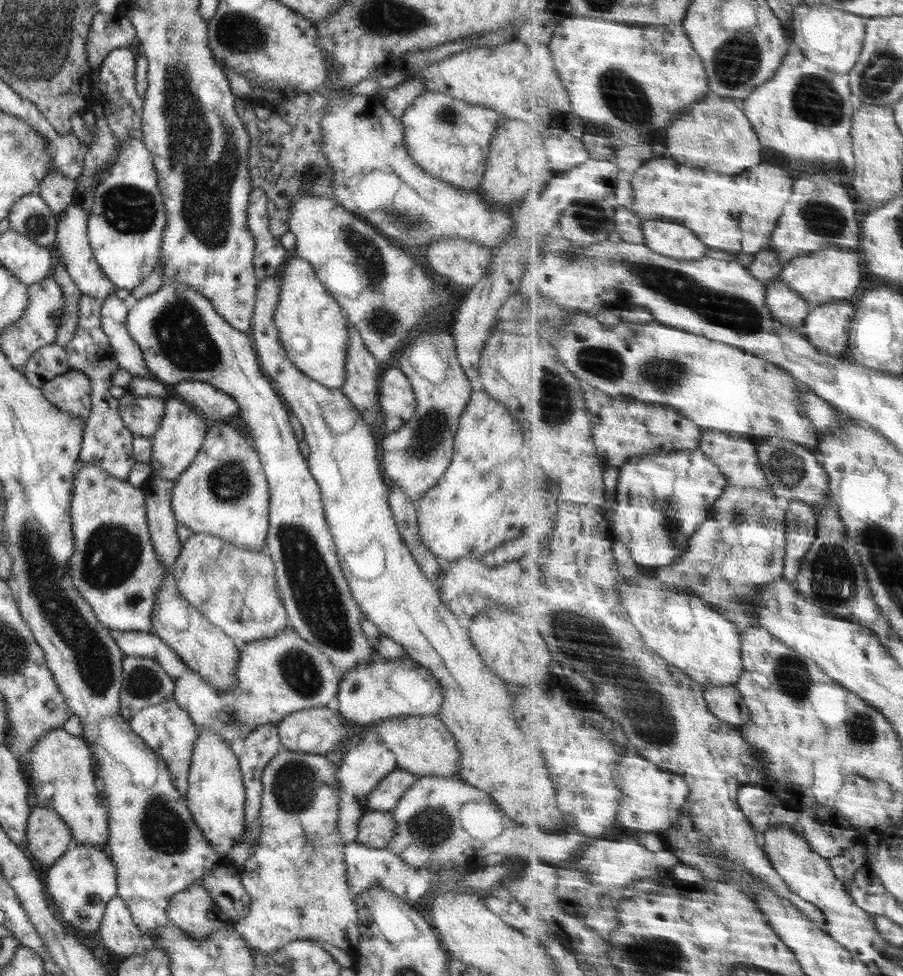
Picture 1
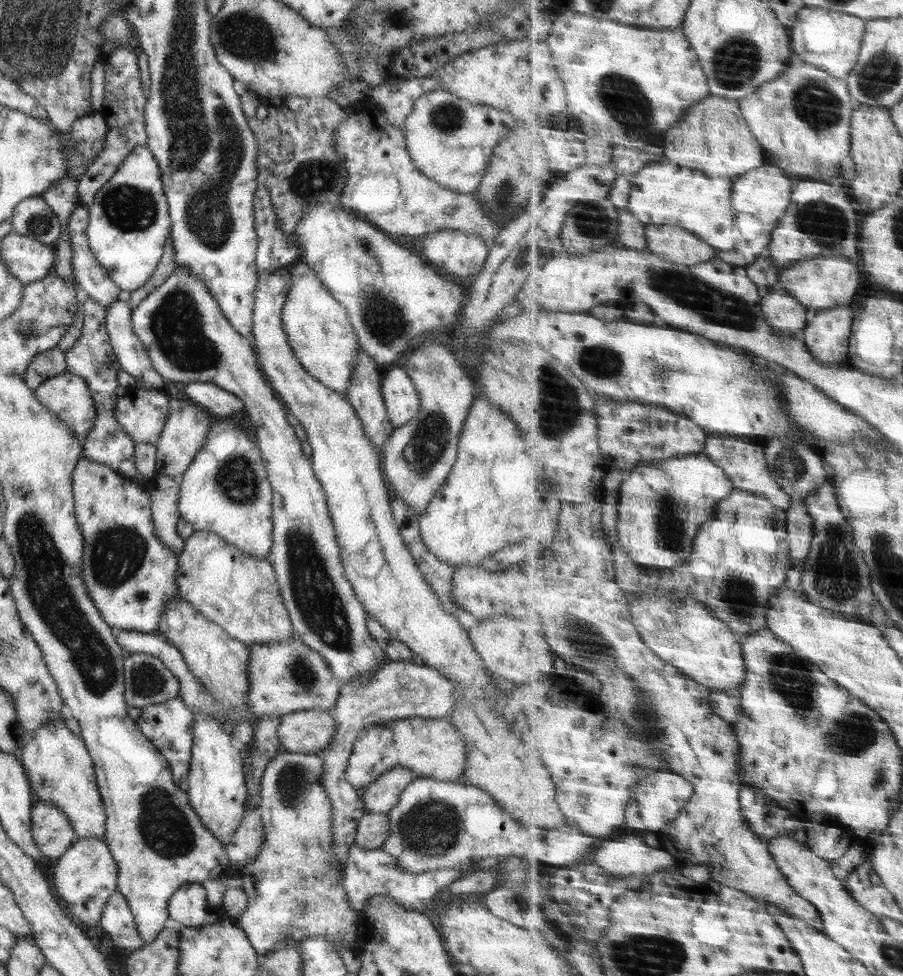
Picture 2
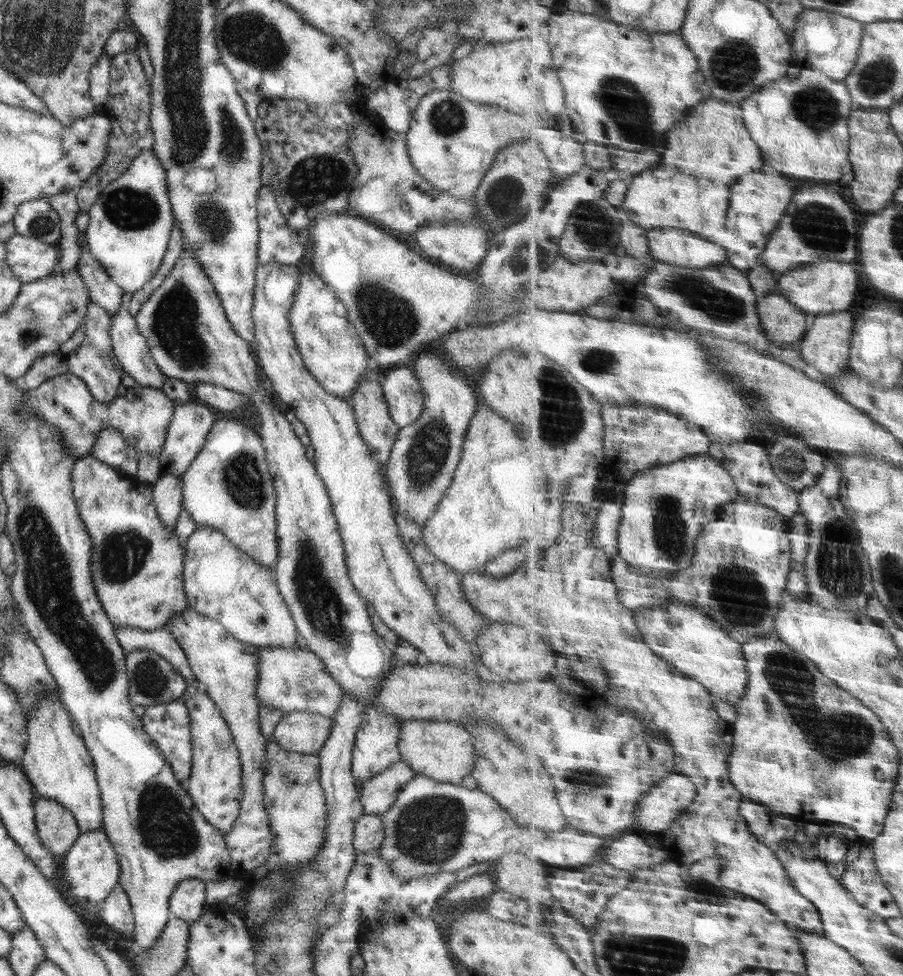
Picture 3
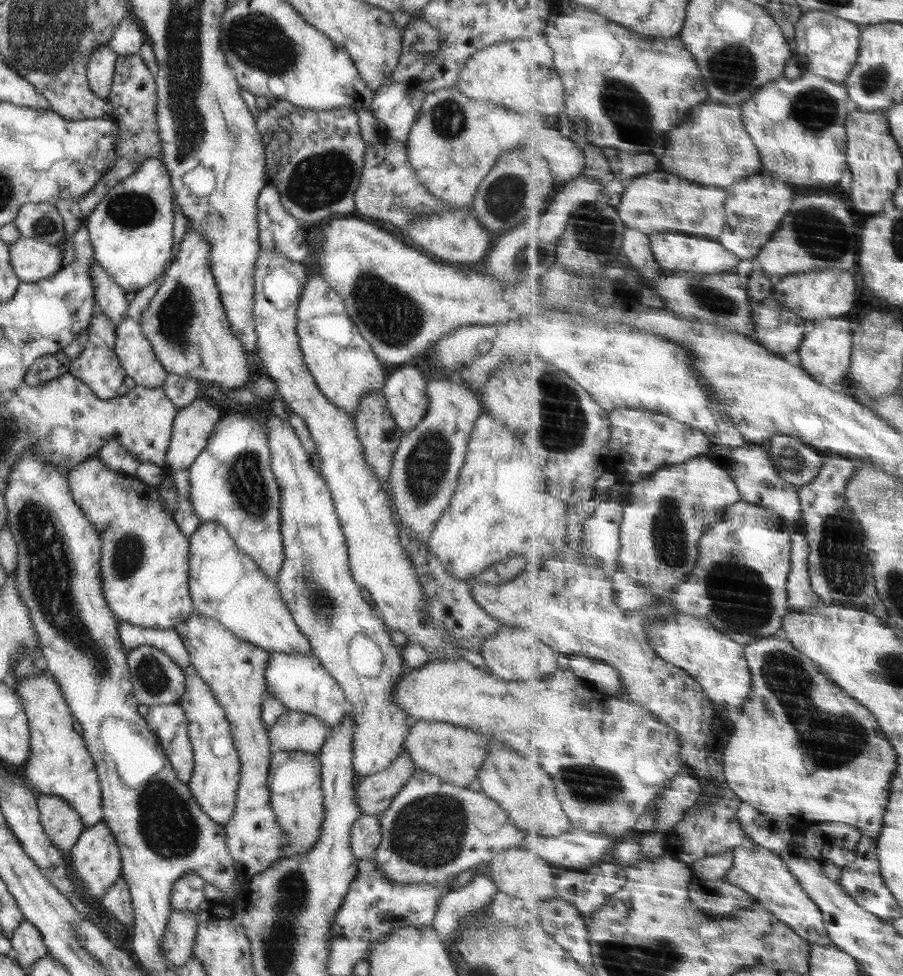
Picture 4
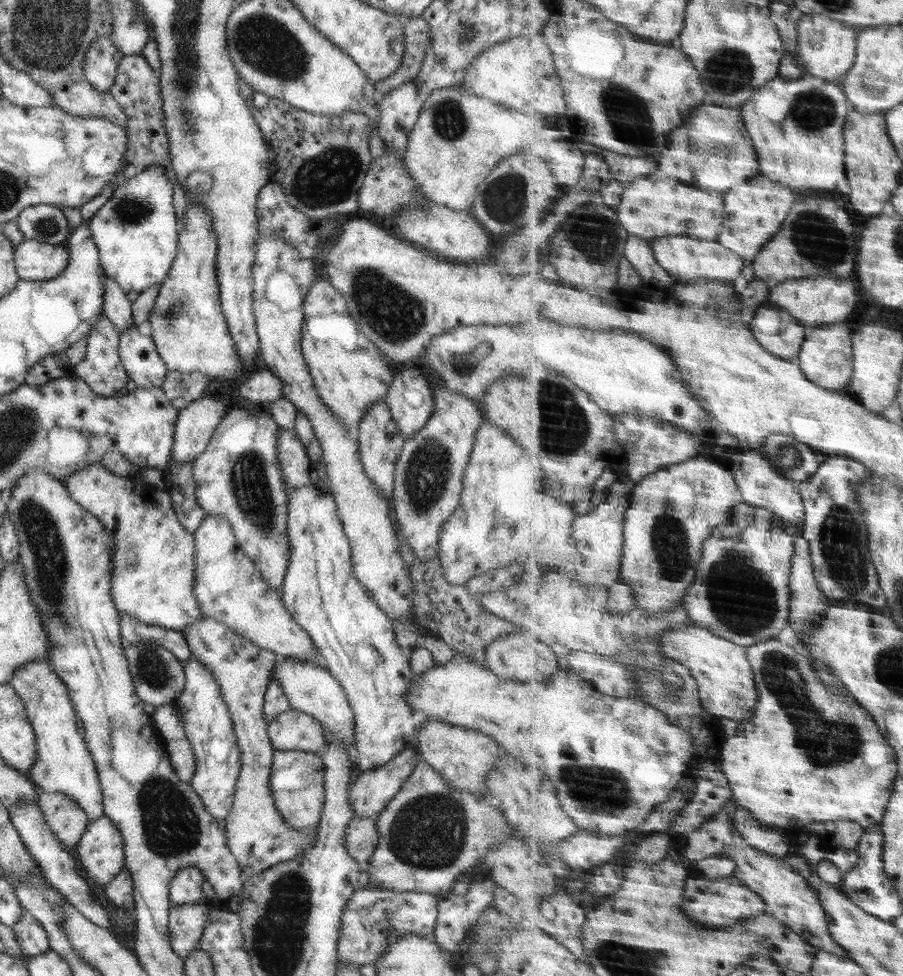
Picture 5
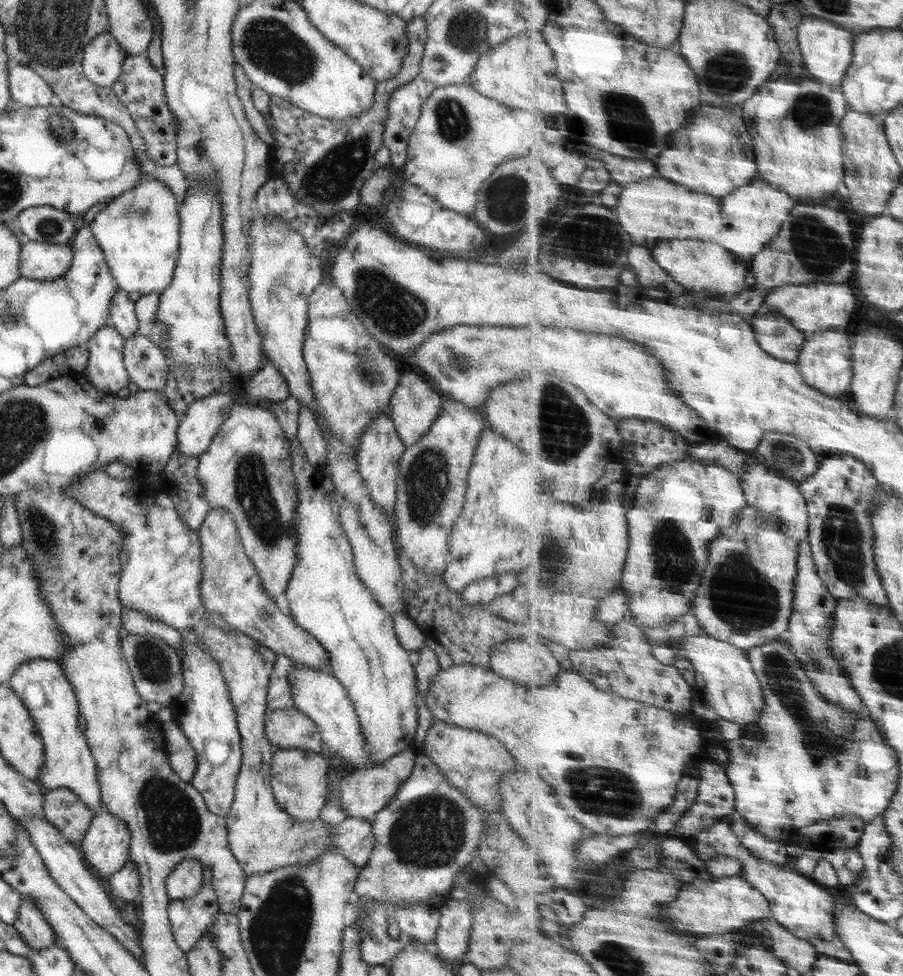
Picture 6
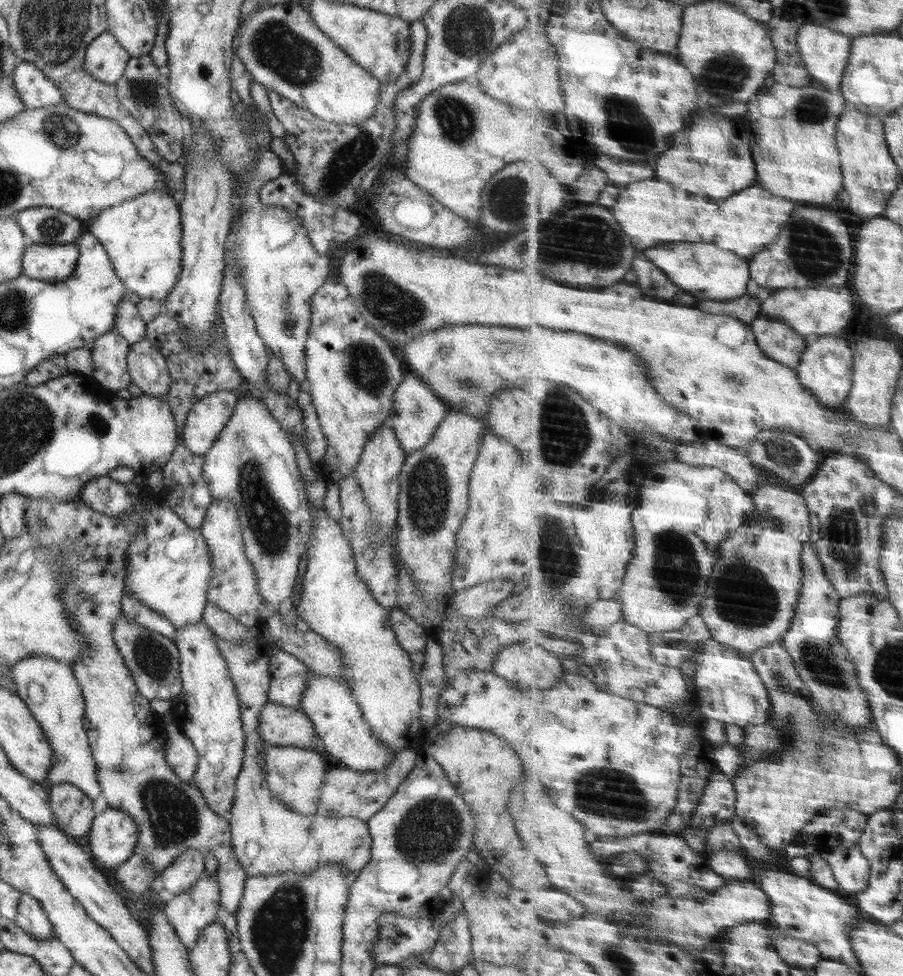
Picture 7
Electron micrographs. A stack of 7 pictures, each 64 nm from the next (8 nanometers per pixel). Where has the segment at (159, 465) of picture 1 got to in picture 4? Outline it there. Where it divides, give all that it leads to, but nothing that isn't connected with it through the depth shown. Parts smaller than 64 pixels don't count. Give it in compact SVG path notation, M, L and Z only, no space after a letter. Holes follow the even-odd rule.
M201 396L195 397L186 407L176 409L162 471L188 468L205 448L209 434L223 415L218 404Z

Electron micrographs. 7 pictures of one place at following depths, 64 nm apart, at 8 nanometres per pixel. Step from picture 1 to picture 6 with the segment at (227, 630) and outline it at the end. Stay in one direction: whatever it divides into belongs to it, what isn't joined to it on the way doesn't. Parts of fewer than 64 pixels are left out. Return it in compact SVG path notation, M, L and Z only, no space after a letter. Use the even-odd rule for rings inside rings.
M222 508L208 509L196 533L201 544L201 578L198 593L204 610L216 612L230 628L234 628L235 632L244 634L250 639L263 644L265 648L272 650L276 655L282 654L289 657L296 664L307 665L317 672L330 672L328 654L322 649L317 639L305 632L300 626L297 626L287 612L284 611L282 603L276 603L277 600L273 600L264 591L254 566L243 553L232 516Z

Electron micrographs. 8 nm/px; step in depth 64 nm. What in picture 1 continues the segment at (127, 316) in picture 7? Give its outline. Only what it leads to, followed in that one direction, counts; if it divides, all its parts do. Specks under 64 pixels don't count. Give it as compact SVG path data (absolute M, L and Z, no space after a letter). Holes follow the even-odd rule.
M74 203L68 204L65 212L61 212L56 218L55 238L51 244L54 263L61 261L69 278L73 280L76 287L87 296L101 299L113 293L114 284L107 280L99 265L93 258L89 248L86 235L86 222L88 214L79 209Z

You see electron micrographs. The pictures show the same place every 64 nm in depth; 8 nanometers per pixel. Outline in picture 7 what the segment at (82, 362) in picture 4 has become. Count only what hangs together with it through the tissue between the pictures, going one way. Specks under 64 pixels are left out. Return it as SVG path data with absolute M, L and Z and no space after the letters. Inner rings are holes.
M115 330L104 332L87 344L93 362L91 379L106 392L123 390L131 384L125 362L129 345Z

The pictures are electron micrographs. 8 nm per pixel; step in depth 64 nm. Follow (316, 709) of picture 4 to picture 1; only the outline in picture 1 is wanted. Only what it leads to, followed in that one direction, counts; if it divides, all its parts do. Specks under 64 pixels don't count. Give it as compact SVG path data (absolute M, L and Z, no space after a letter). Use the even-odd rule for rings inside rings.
M285 625L283 630L276 632L271 638L249 641L239 644L238 657L234 666L234 678L236 685L229 692L217 692L212 690L211 685L200 674L193 672L185 663L171 650L163 644L159 637L151 632L139 631L108 631L110 637L116 642L117 648L123 656L143 656L151 658L161 668L163 672L173 681L172 699L189 715L191 722L199 728L208 728L218 734L229 745L235 738L244 739L247 734L264 724L276 724L289 713L313 707L325 707L334 703L334 696L338 690L340 675L334 670L332 662L314 646L303 640L292 626Z

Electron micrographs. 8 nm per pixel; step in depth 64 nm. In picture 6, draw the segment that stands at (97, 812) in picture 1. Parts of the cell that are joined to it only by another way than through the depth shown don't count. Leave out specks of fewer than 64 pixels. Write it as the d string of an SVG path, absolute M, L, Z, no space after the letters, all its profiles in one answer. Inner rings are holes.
M31 659L17 666L6 683L10 690L21 699L27 714L35 725L42 744L42 765L35 780L42 785L44 791L66 788L70 790L89 810L95 810L100 802L100 790L96 779L96 766L88 749L83 731L79 729L77 701L69 681L62 673L57 660Z

